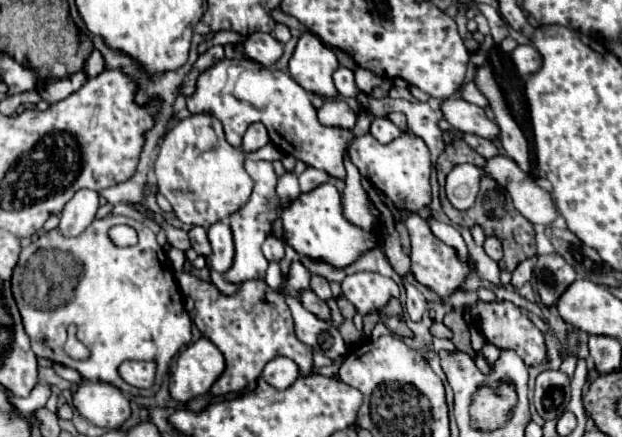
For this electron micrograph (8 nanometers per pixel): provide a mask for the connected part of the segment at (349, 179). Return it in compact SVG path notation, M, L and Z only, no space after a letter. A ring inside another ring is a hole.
M349 155L343 157L345 161L345 191L341 195L341 207L343 207L343 217L357 225L361 229L371 229L377 225L377 219L371 215L369 211L369 201L367 201L367 193L361 187L361 173L357 171L357 167L351 163Z

